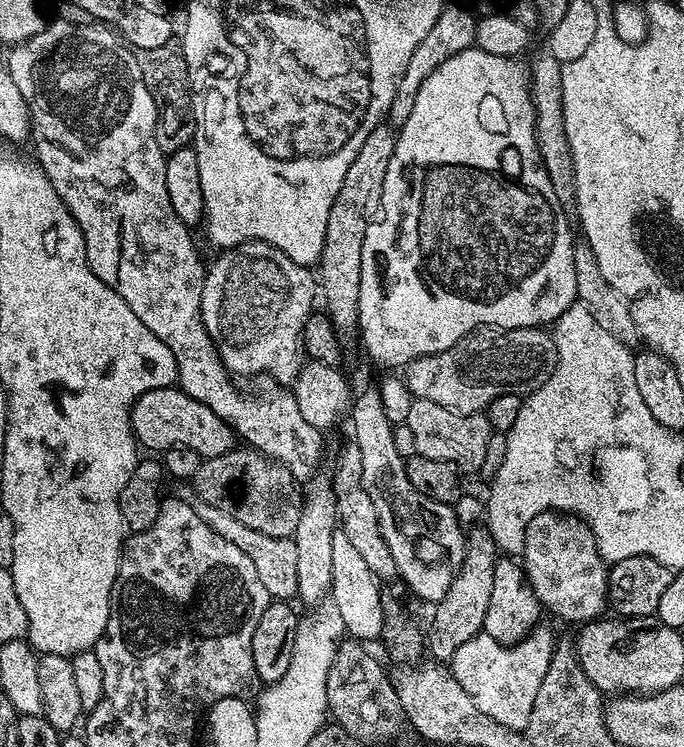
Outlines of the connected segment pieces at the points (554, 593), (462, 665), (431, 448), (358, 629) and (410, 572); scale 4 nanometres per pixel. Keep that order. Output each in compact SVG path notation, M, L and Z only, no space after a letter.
M549 510L536 516L526 532L522 567L528 585L547 611L549 608L564 620L579 622L591 622L605 615L609 565L600 557L594 534L575 515Z
M544 622L537 623L517 644L500 644L481 634L458 646L450 661L450 671L458 686L474 698L474 706L478 706L482 714L494 718L494 722L502 722L507 728L524 730L530 722L534 697L550 666L557 639L557 633L552 633Z
M413 399L406 423L414 433L414 442L418 445L417 456L434 458L437 462L450 462L464 474L479 473L482 458L486 458L486 446L490 446L490 438L494 435L484 414L454 414L454 410L446 410L446 406L440 402Z
M338 528L333 539L333 565L331 567L330 598L343 626L351 639L360 642L376 640L384 625L385 607L382 606L382 598L377 585L377 579L366 565L363 557L355 549L353 543L346 537L345 532Z
M399 456L396 460L388 460L384 465L376 467L376 472L365 472L362 477L363 486L373 498L382 538L393 555L399 577L404 578L418 599L439 602L446 594L446 590L450 590L454 578L460 572L460 563L464 561L466 532L465 529L460 529L460 520L452 513L455 512L453 505L443 504L434 498L426 498L426 494L416 489L414 482L410 482L406 474L405 463L405 457Z

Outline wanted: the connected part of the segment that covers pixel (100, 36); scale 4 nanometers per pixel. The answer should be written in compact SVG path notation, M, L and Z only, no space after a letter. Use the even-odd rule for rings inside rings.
M59 18L53 20L53 24L51 21L38 34L15 45L9 51L12 53L8 56L6 67L10 78L14 78L14 86L18 86L22 98L26 98L28 109L32 115L31 139L36 140L35 159L38 161L40 169L46 174L46 178L52 183L52 189L60 195L62 202L72 211L72 217L78 222L78 226L84 235L88 264L92 268L92 272L98 278L102 278L102 282L110 285L123 298L126 306L130 306L130 310L134 310L134 314L138 314L138 318L142 318L146 330L150 330L158 338L162 338L162 342L166 346L170 346L170 354L174 361L174 376L185 394L206 406L210 406L214 410L214 414L218 414L218 418L225 420L234 429L235 435L239 439L241 436L245 440L241 441L249 449L259 452L261 456L266 456L269 460L275 460L277 464L281 464L284 468L288 468L297 482L304 482L308 479L308 481L311 481L317 475L315 472L320 468L321 429L310 426L310 422L306 422L306 418L302 418L302 410L298 410L295 395L287 387L271 386L272 388L262 389L257 396L243 396L232 385L234 383L233 377L220 360L216 345L212 343L210 334L206 330L204 319L200 313L202 310L202 286L206 275L206 264L204 266L203 262L200 261L200 252L196 249L195 242L192 241L193 233L182 222L182 218L178 218L178 214L174 214L174 206L170 206L170 194L166 194L166 166L164 165L166 153L161 150L156 141L156 107L150 90L146 90L146 82L142 78L137 53L129 45L123 43L121 37L115 31L109 30L107 27L97 26L92 22L71 24Z

